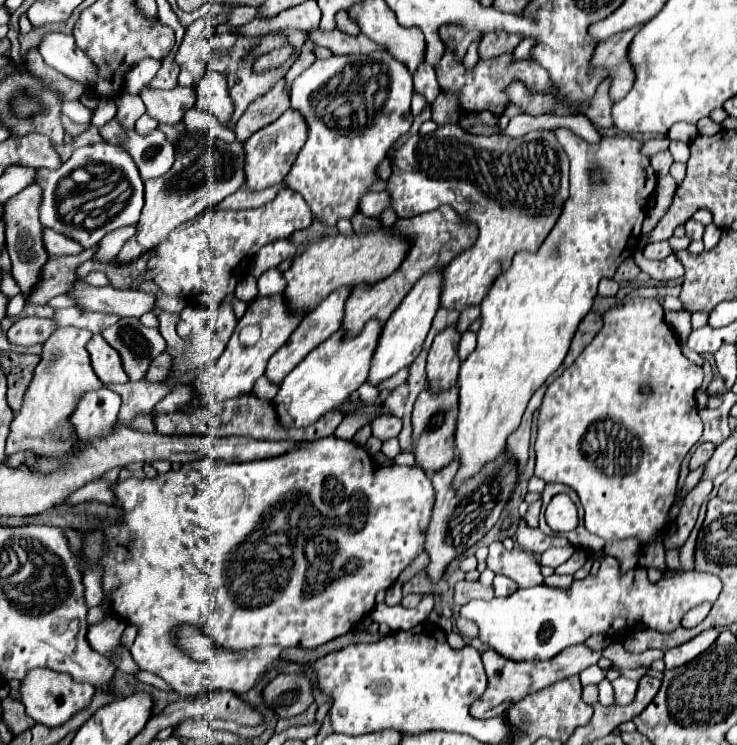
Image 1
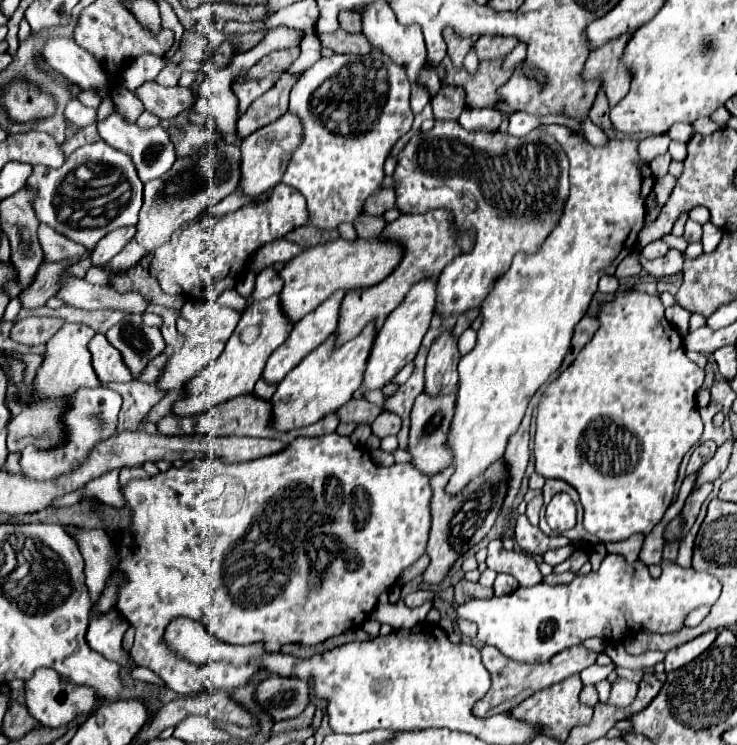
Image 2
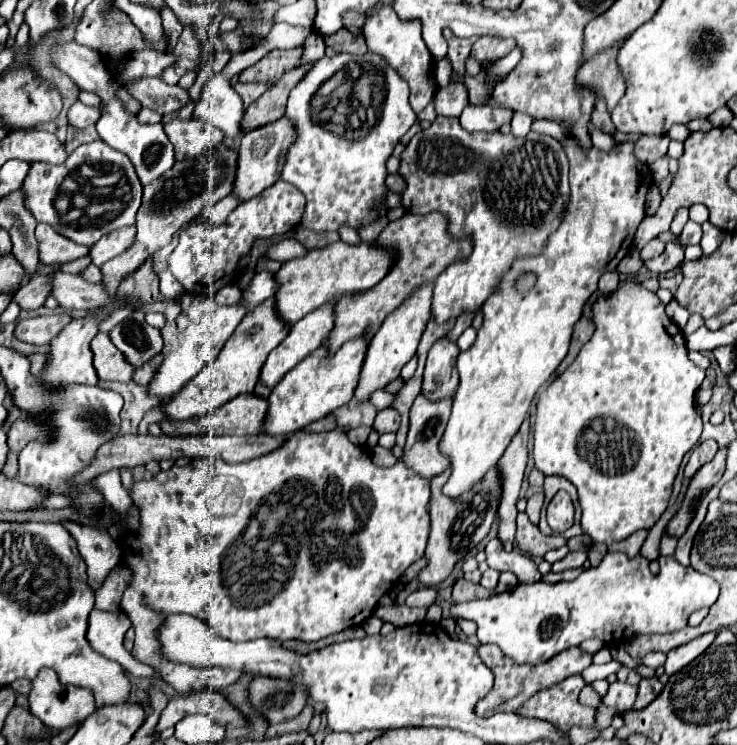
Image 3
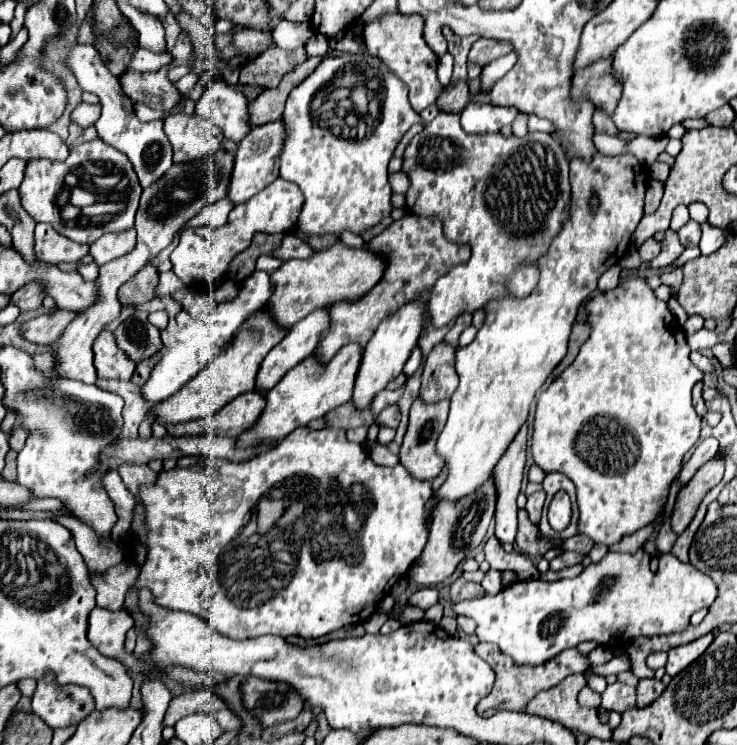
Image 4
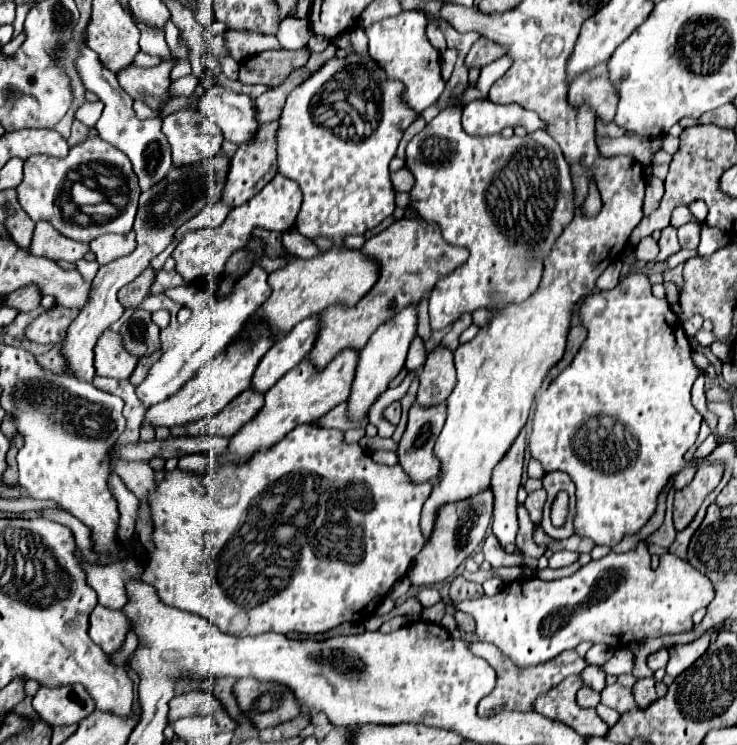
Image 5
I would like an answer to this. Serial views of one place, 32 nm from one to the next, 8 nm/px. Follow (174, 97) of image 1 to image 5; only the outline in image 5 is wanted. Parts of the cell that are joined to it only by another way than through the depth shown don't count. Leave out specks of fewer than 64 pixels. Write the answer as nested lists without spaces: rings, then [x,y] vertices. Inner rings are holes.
[[[162,62],[156,68],[130,66],[126,70],[120,70],[118,80],[124,92],[132,96],[132,100],[142,100],[152,110],[160,110],[174,98],[170,92],[172,66],[172,62]]]

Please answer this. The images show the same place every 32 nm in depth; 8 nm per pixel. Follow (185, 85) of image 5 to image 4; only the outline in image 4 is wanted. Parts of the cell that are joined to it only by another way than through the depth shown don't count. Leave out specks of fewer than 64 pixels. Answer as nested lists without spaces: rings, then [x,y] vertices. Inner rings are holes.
[[[188,72],[186,76],[182,76],[182,78],[176,82],[176,88],[180,88],[180,92],[184,92],[184,96],[188,96],[190,90],[192,90],[192,86],[196,84],[196,80],[198,80],[198,76],[196,76],[194,72]]]

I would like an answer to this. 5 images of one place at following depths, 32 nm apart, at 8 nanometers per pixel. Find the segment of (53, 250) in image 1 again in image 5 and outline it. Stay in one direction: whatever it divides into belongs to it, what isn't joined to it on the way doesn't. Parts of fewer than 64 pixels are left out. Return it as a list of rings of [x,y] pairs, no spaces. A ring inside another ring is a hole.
[[[38,222],[32,238],[32,254],[48,258],[48,260],[66,260],[66,262],[78,262],[84,258],[84,254],[90,250],[88,244],[80,244],[76,240],[70,240],[56,232],[52,224]]]

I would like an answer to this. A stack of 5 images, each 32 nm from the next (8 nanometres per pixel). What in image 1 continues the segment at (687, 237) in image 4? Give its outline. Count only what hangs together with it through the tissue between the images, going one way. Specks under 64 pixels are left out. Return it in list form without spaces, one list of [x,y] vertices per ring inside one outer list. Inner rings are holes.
[[[688,220],[688,224],[686,224],[686,236],[690,236],[692,240],[702,240],[702,236],[704,236],[704,224],[700,224],[696,220]]]

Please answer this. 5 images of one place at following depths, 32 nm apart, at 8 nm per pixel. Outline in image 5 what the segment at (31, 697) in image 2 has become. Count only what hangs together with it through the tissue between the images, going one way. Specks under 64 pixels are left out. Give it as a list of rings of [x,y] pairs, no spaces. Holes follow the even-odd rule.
[[[80,684],[50,688],[40,686],[34,702],[36,714],[50,726],[70,726],[84,720],[94,710],[92,696]]]

